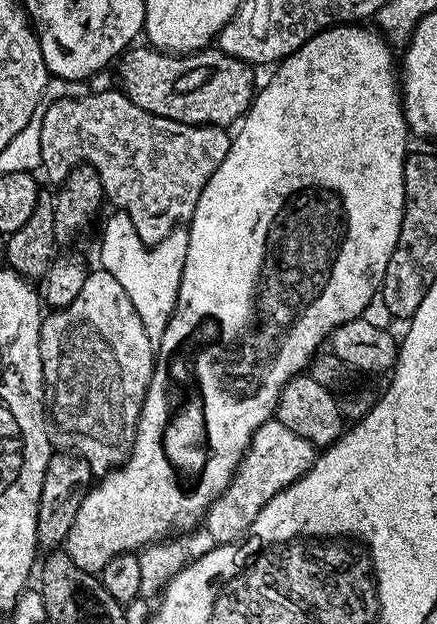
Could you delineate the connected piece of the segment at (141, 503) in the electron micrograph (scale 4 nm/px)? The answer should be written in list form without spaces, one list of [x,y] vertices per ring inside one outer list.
[[[347,23],[347,24],[345,24],[345,25],[333,25],[333,26],[332,26],[332,28],[331,28],[331,29],[326,29],[326,30],[324,30],[324,32],[322,32],[322,33],[317,33],[317,35],[315,35],[315,36],[314,36],[314,37],[313,37],[313,38],[312,38],[312,39],[308,39],[308,40],[307,40],[307,41],[305,41],[305,43],[303,43],[303,45],[302,45],[302,46],[301,46],[301,47],[300,47],[300,48],[298,48],[298,50],[296,50],[296,51],[295,51],[295,53],[293,53],[293,54],[292,54],[292,55],[288,55],[288,56],[287,56],[287,57],[286,57],[286,58],[285,58],[285,59],[283,59],[283,61],[282,61],[282,62],[281,62],[281,63],[280,63],[280,64],[279,64],[279,65],[278,65],[278,66],[277,66],[277,68],[275,68],[275,69],[274,69],[274,70],[273,70],[273,72],[274,72],[274,71],[275,71],[275,73],[274,73],[274,74],[272,74],[272,75],[271,75],[271,77],[270,77],[270,82],[268,82],[268,83],[267,83],[267,85],[266,85],[266,86],[264,86],[264,87],[263,87],[263,89],[262,89],[262,86],[261,86],[261,88],[259,88],[259,89],[258,89],[258,90],[257,90],[257,92],[255,92],[255,95],[254,95],[254,102],[253,102],[253,103],[251,103],[251,104],[250,104],[250,111],[249,111],[249,113],[247,113],[247,114],[246,114],[246,116],[245,116],[245,117],[243,117],[243,118],[242,118],[242,120],[241,120],[241,122],[240,122],[240,124],[239,124],[239,125],[238,125],[238,126],[237,126],[237,129],[238,129],[238,128],[239,128],[239,129],[238,129],[238,134],[237,134],[237,133],[236,133],[236,132],[235,132],[235,133],[234,133],[234,134],[233,134],[233,137],[232,137],[232,140],[231,140],[231,142],[230,142],[230,146],[229,146],[229,147],[228,147],[228,155],[224,155],[224,163],[220,163],[220,167],[216,167],[216,171],[215,171],[215,172],[214,172],[214,173],[213,173],[213,175],[211,175],[211,177],[210,177],[210,178],[209,178],[209,179],[208,179],[208,183],[207,183],[207,184],[206,184],[206,186],[205,186],[205,187],[204,187],[204,191],[200,191],[200,199],[196,199],[196,211],[195,211],[195,212],[194,212],[194,214],[192,214],[192,216],[190,216],[190,219],[189,219],[189,222],[188,222],[188,228],[189,228],[189,230],[190,230],[190,234],[189,234],[189,235],[188,235],[188,255],[187,255],[187,256],[186,256],[186,258],[185,258],[185,259],[184,259],[184,275],[180,275],[180,291],[179,291],[179,292],[178,292],[178,298],[177,298],[177,299],[176,299],[176,307],[175,307],[175,308],[174,308],[174,314],[172,314],[172,316],[171,316],[171,317],[170,317],[170,318],[169,318],[169,319],[168,319],[168,327],[167,327],[167,328],[166,328],[166,330],[165,330],[165,331],[164,331],[164,335],[163,335],[163,336],[162,336],[162,337],[161,337],[161,339],[159,339],[159,340],[158,340],[158,341],[157,341],[157,343],[156,343],[156,356],[155,356],[155,358],[154,358],[154,370],[153,370],[153,371],[152,371],[152,379],[151,379],[151,380],[150,380],[150,382],[149,382],[149,383],[148,383],[148,391],[147,391],[147,392],[146,392],[146,394],[145,394],[145,395],[144,395],[144,403],[143,403],[143,404],[142,404],[142,410],[141,410],[141,411],[140,411],[140,419],[139,419],[139,420],[138,420],[138,430],[137,430],[137,431],[136,431],[136,435],[135,435],[135,436],[134,436],[134,447],[133,447],[133,449],[131,449],[131,450],[130,450],[130,456],[129,456],[129,457],[127,457],[127,459],[126,459],[126,462],[125,462],[125,463],[124,463],[124,464],[123,464],[123,465],[120,465],[120,466],[118,466],[118,468],[116,468],[116,469],[112,469],[112,470],[110,470],[110,472],[109,472],[109,473],[107,473],[107,474],[105,474],[105,476],[103,476],[103,477],[102,477],[102,478],[101,478],[101,480],[99,480],[99,481],[102,481],[102,482],[100,482],[100,483],[99,483],[99,485],[98,485],[98,482],[97,482],[97,484],[95,484],[95,485],[94,485],[94,486],[93,486],[93,487],[91,487],[91,488],[89,488],[89,489],[87,489],[87,491],[86,491],[86,495],[85,495],[85,497],[83,497],[83,499],[82,499],[82,502],[81,502],[81,503],[80,503],[80,511],[76,511],[76,520],[74,520],[74,522],[72,522],[72,527],[71,527],[71,528],[70,528],[70,530],[69,530],[69,531],[68,531],[68,535],[67,535],[67,536],[66,536],[66,540],[65,540],[65,542],[64,542],[64,551],[65,551],[65,552],[66,552],[66,553],[67,553],[67,555],[68,555],[68,556],[69,556],[69,557],[70,557],[70,558],[71,558],[71,559],[72,559],[72,563],[73,563],[73,564],[74,564],[74,565],[75,565],[75,566],[76,566],[76,567],[80,567],[80,568],[81,568],[81,569],[83,569],[83,570],[84,570],[84,571],[88,571],[88,572],[89,572],[89,573],[92,573],[92,574],[95,574],[95,575],[98,575],[98,574],[101,574],[101,571],[102,571],[102,568],[103,568],[103,567],[104,567],[104,563],[108,563],[108,562],[109,562],[109,561],[111,561],[111,560],[112,560],[112,559],[113,559],[113,557],[121,557],[121,556],[122,556],[122,554],[123,554],[123,553],[134,553],[134,552],[135,552],[135,551],[141,551],[141,550],[143,550],[143,549],[144,549],[144,548],[146,548],[146,546],[148,546],[148,545],[151,545],[151,544],[153,544],[153,543],[154,543],[154,542],[160,542],[160,541],[162,541],[162,540],[163,540],[163,539],[166,539],[166,538],[169,538],[169,537],[170,537],[170,536],[171,536],[171,535],[185,535],[185,534],[187,534],[187,533],[189,533],[189,532],[191,532],[191,531],[194,531],[194,530],[197,530],[197,529],[198,529],[198,528],[199,528],[199,526],[201,526],[201,525],[202,525],[202,524],[203,524],[203,521],[204,521],[204,518],[205,518],[205,515],[206,515],[206,511],[207,511],[207,509],[210,509],[210,508],[211,508],[211,507],[212,507],[212,503],[213,503],[213,502],[214,502],[214,501],[215,501],[215,500],[216,500],[216,498],[217,498],[217,497],[219,497],[219,495],[221,495],[221,493],[223,493],[223,491],[225,491],[225,490],[226,490],[226,488],[227,488],[227,487],[228,487],[228,483],[229,483],[229,482],[230,482],[230,480],[231,480],[231,479],[233,479],[233,477],[234,477],[234,473],[235,473],[235,471],[237,471],[237,469],[238,469],[238,464],[240,464],[240,463],[241,463],[241,462],[242,462],[242,456],[244,456],[244,455],[245,455],[245,454],[246,454],[246,448],[248,448],[248,446],[249,446],[249,445],[250,445],[250,440],[251,440],[251,439],[252,439],[252,435],[253,435],[253,434],[254,434],[254,433],[255,433],[255,432],[256,432],[256,431],[257,431],[257,430],[258,430],[258,428],[259,428],[259,427],[261,427],[261,425],[262,425],[262,424],[263,424],[263,423],[264,423],[264,422],[266,422],[266,421],[269,421],[269,420],[271,420],[271,418],[273,418],[273,417],[274,417],[274,416],[275,416],[275,413],[276,413],[276,410],[277,410],[277,407],[278,407],[278,400],[279,400],[279,399],[280,399],[280,395],[281,395],[281,394],[282,394],[282,389],[283,389],[283,388],[284,388],[284,386],[286,386],[286,384],[288,384],[288,382],[289,382],[289,381],[290,381],[290,380],[291,380],[291,379],[292,379],[292,378],[294,378],[294,377],[296,377],[296,376],[299,376],[299,374],[301,374],[301,373],[302,373],[302,372],[303,372],[303,370],[305,370],[305,369],[306,369],[306,368],[307,368],[307,366],[309,366],[309,363],[310,363],[310,361],[311,361],[311,360],[312,360],[312,359],[313,359],[313,357],[314,357],[314,355],[315,355],[315,353],[316,353],[316,352],[318,352],[318,351],[319,351],[319,350],[321,350],[321,349],[322,349],[322,348],[323,348],[323,345],[324,345],[324,342],[325,342],[325,341],[326,341],[326,340],[327,340],[327,338],[329,338],[329,335],[330,335],[330,333],[331,333],[331,332],[332,332],[332,331],[333,331],[333,329],[335,329],[335,328],[336,328],[336,327],[340,327],[340,326],[341,326],[341,325],[343,325],[343,324],[344,324],[344,323],[348,323],[348,322],[349,322],[349,321],[356,321],[356,320],[359,320],[359,318],[361,318],[361,317],[362,317],[362,316],[363,316],[363,314],[365,314],[365,313],[362,313],[362,312],[364,312],[364,311],[365,311],[365,309],[366,309],[366,308],[368,308],[368,307],[369,307],[369,305],[370,305],[370,300],[372,300],[372,299],[373,299],[373,297],[374,297],[374,300],[375,300],[375,297],[376,297],[376,279],[380,279],[380,278],[382,278],[382,276],[383,276],[383,275],[384,275],[384,271],[385,271],[385,270],[386,270],[386,268],[387,268],[387,267],[388,267],[388,259],[392,259],[392,251],[393,251],[393,250],[394,250],[394,248],[395,248],[395,247],[396,247],[396,239],[400,239],[400,227],[401,227],[401,226],[402,226],[402,220],[403,220],[403,219],[404,219],[404,207],[405,207],[405,206],[406,206],[406,192],[405,192],[405,191],[404,191],[404,167],[405,167],[405,166],[406,166],[406,159],[407,159],[407,156],[408,156],[408,148],[407,148],[407,149],[406,149],[406,137],[407,137],[407,138],[408,138],[408,130],[407,130],[407,127],[406,127],[406,117],[405,117],[405,115],[404,115],[404,114],[403,114],[403,113],[402,113],[402,98],[401,98],[401,96],[400,96],[400,77],[399,77],[399,74],[398,74],[398,73],[397,73],[397,72],[396,72],[396,57],[393,57],[393,55],[392,55],[392,54],[390,54],[390,49],[389,49],[389,47],[390,47],[390,48],[391,48],[391,46],[390,46],[390,45],[389,45],[389,44],[388,44],[388,41],[387,41],[387,38],[386,38],[386,37],[385,37],[385,36],[383,36],[383,34],[382,34],[382,33],[381,33],[381,32],[378,32],[378,31],[373,31],[373,32],[374,32],[374,33],[369,33],[369,31],[368,31],[368,30],[366,30],[366,29],[362,29],[362,28],[366,28],[366,27],[363,27],[363,26],[362,26],[362,25],[361,25],[361,24],[358,24],[358,23]]]

